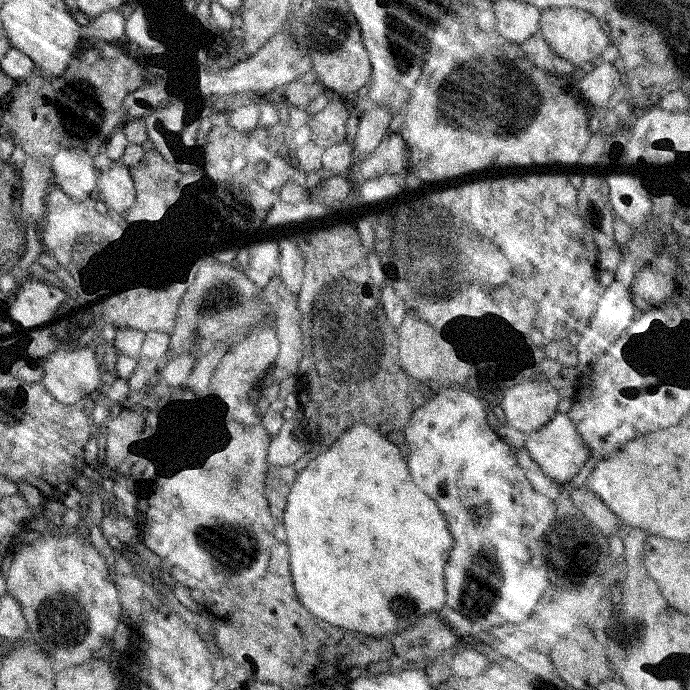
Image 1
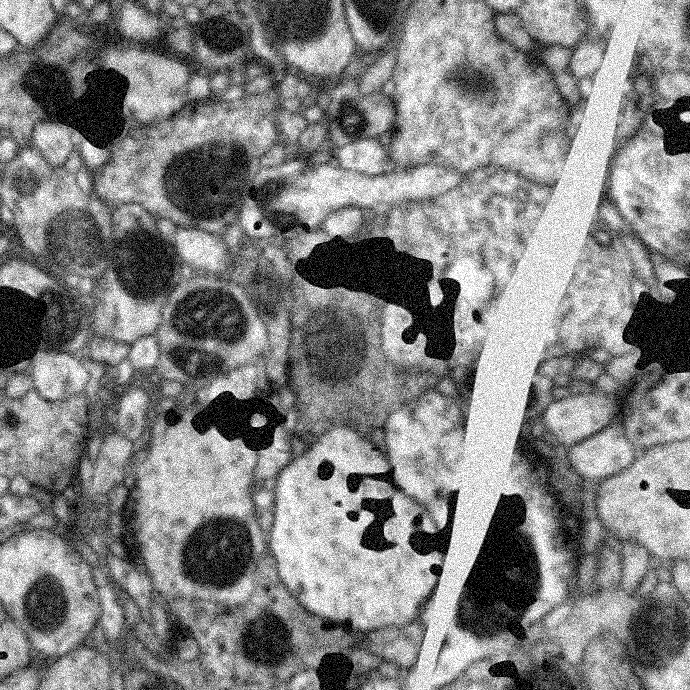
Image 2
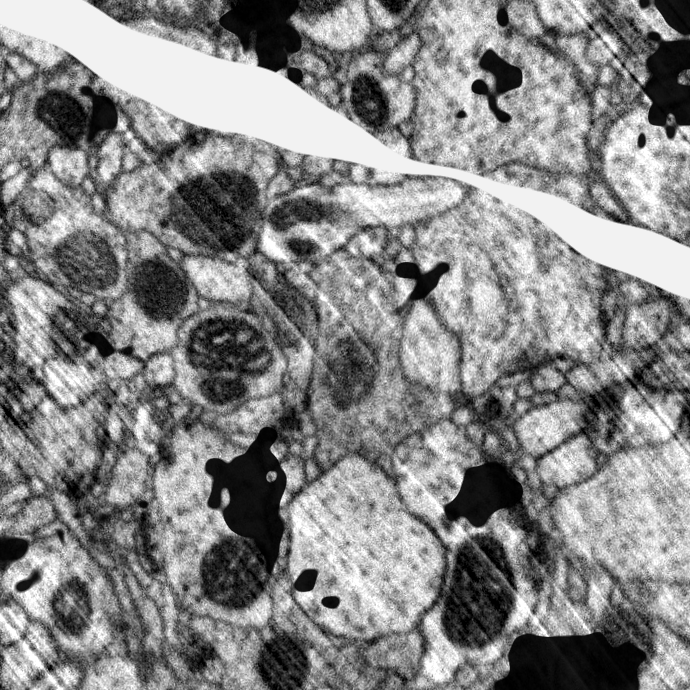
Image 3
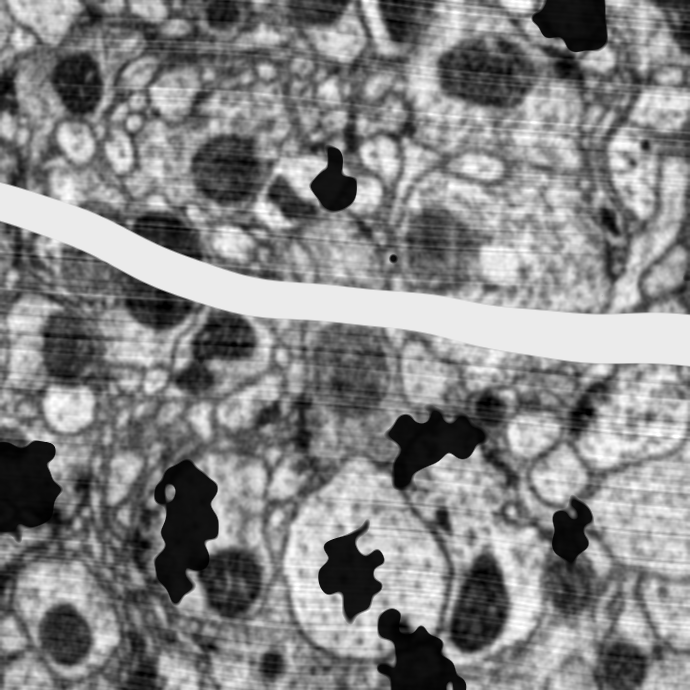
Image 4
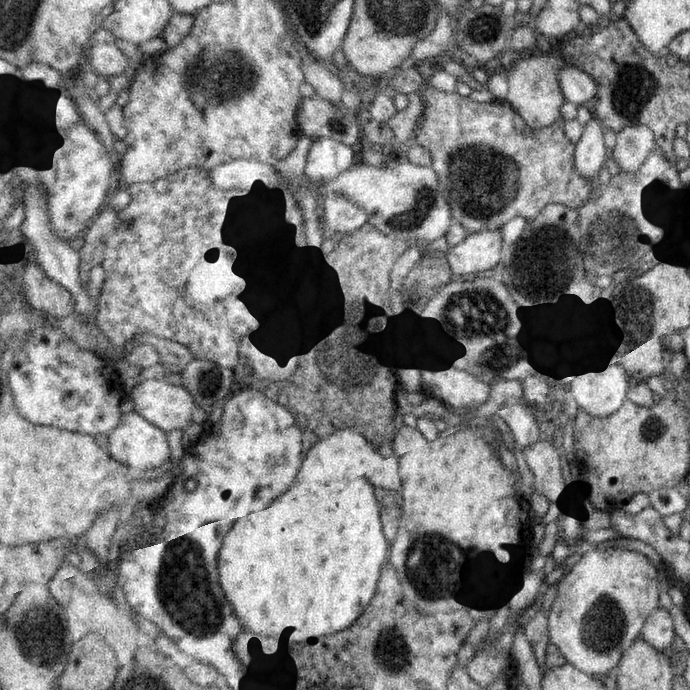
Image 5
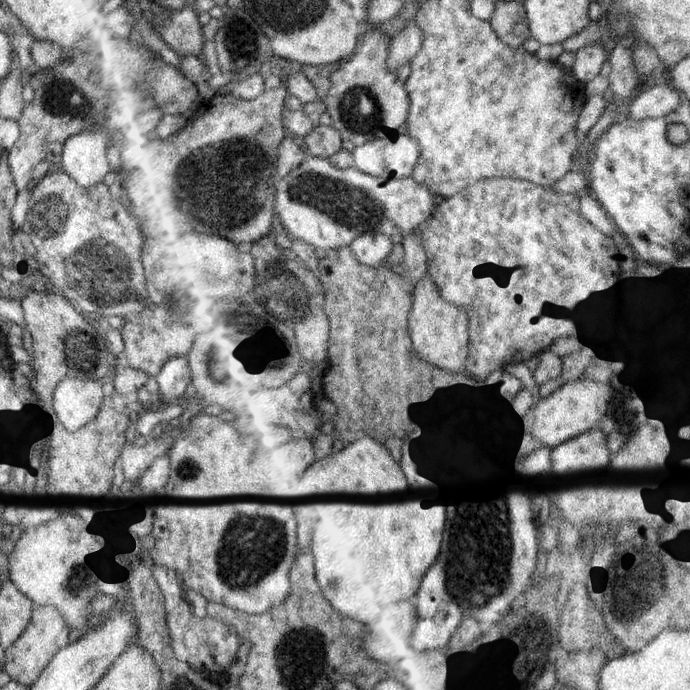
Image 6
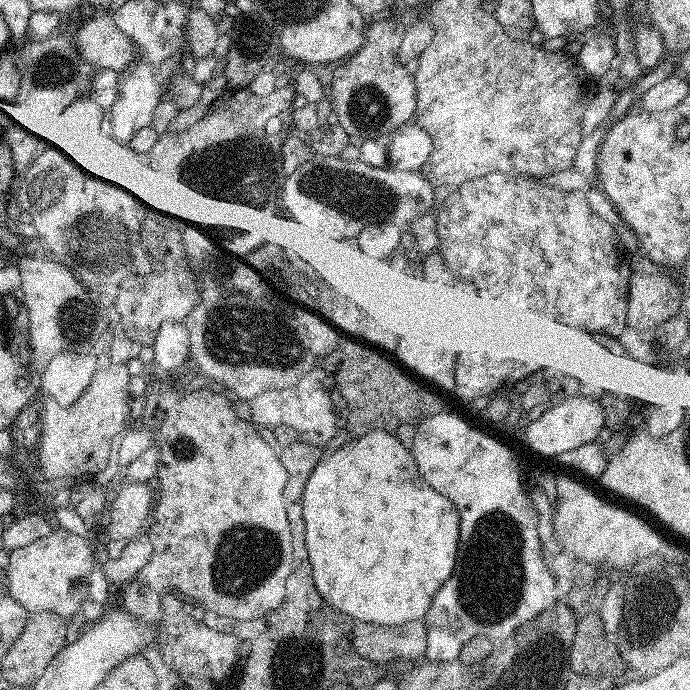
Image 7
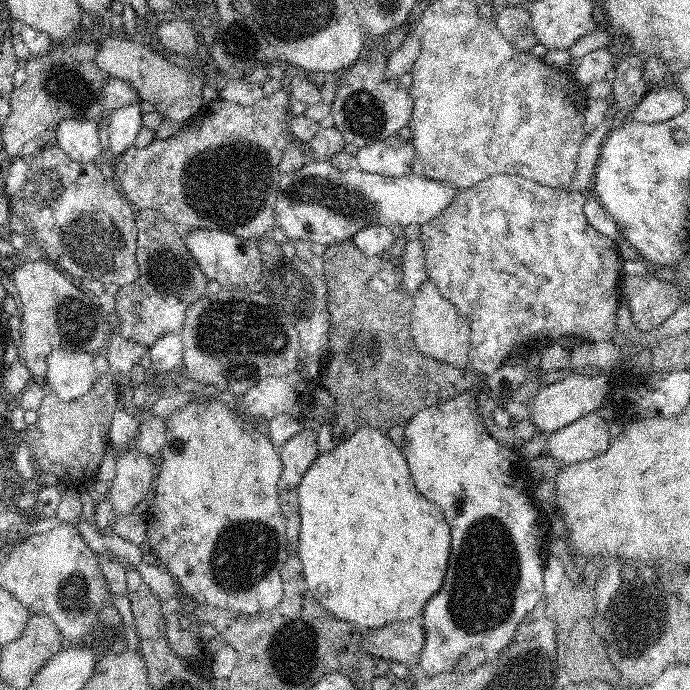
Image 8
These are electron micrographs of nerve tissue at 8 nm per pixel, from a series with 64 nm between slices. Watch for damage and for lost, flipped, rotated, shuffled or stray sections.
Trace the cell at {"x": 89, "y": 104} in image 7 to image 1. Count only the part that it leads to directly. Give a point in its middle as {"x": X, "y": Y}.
{"x": 74, "y": 170}

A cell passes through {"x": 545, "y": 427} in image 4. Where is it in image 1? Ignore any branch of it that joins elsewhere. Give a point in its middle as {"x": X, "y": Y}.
{"x": 527, "y": 407}

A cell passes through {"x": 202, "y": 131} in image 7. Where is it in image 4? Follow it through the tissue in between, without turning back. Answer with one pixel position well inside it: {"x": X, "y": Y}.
{"x": 219, "y": 158}

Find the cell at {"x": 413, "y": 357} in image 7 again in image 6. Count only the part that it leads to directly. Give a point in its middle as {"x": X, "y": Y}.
{"x": 440, "y": 333}

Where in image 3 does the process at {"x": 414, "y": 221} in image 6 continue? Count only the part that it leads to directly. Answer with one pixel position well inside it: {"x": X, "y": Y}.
{"x": 305, "y": 224}

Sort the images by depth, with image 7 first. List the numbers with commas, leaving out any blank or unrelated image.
7, 6, 8, 3, 2, 5, 4, 1

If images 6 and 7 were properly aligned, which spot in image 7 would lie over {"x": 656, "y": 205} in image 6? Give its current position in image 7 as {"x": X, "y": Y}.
{"x": 663, "y": 199}

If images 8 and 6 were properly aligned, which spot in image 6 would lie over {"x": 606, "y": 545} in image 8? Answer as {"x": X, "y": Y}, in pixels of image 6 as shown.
{"x": 600, "y": 503}

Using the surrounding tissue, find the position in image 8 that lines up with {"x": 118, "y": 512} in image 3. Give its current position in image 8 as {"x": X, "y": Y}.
{"x": 119, "y": 509}

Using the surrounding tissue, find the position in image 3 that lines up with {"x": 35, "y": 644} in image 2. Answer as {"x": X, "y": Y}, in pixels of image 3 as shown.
{"x": 61, "y": 655}

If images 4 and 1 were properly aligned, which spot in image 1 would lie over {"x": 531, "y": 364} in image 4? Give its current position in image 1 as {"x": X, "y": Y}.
{"x": 532, "y": 331}

